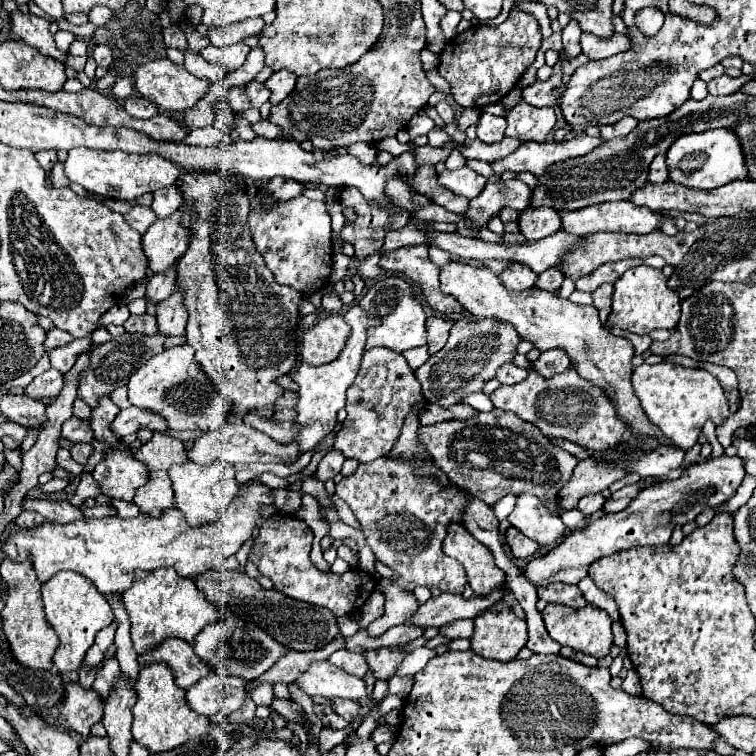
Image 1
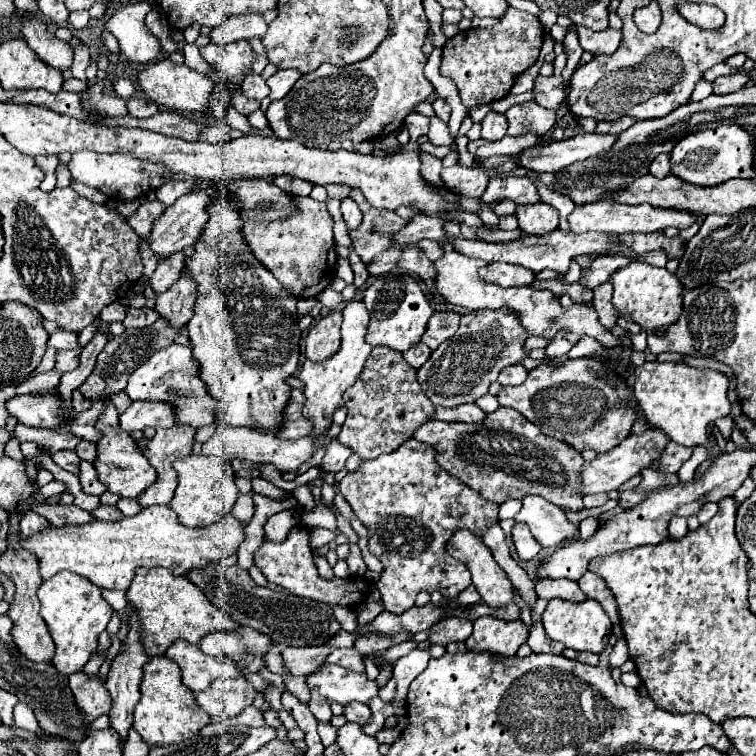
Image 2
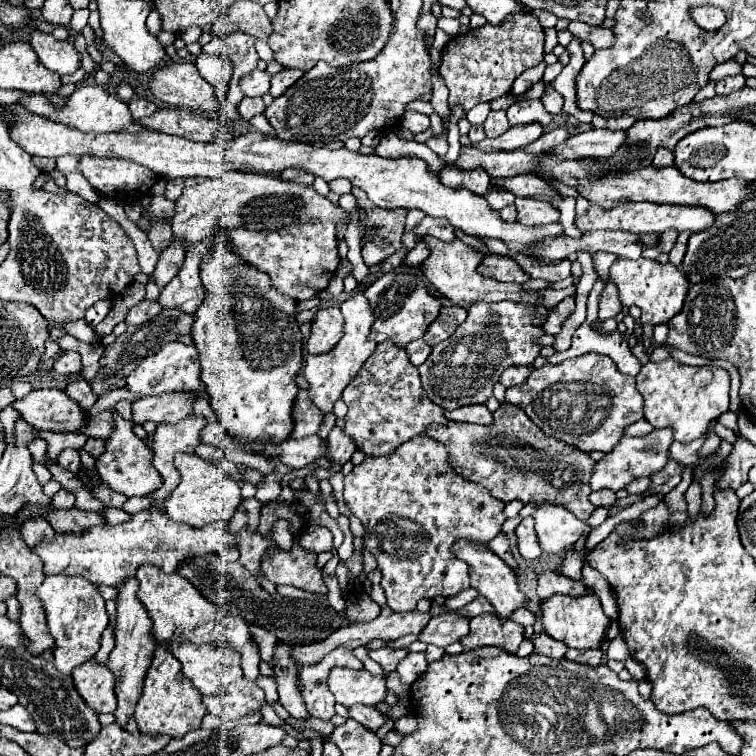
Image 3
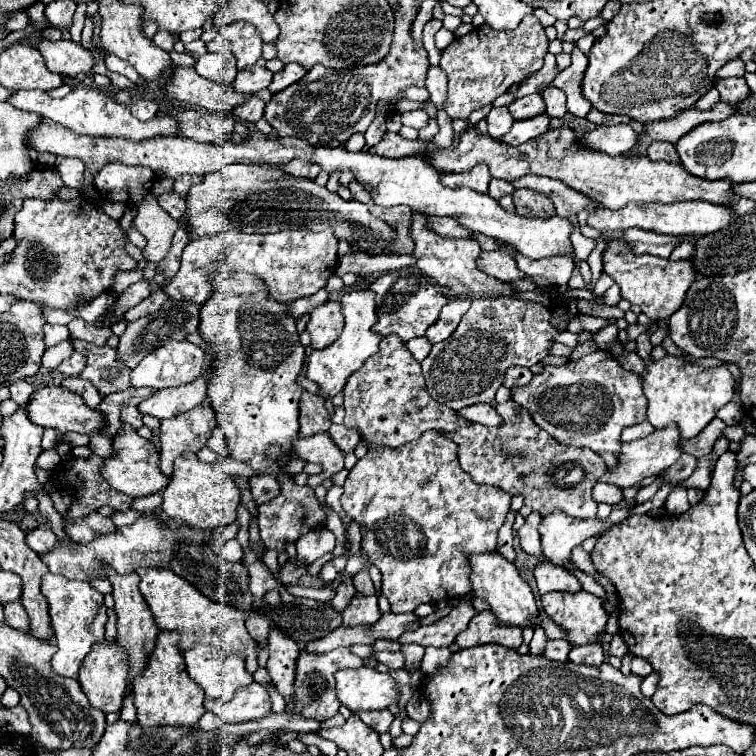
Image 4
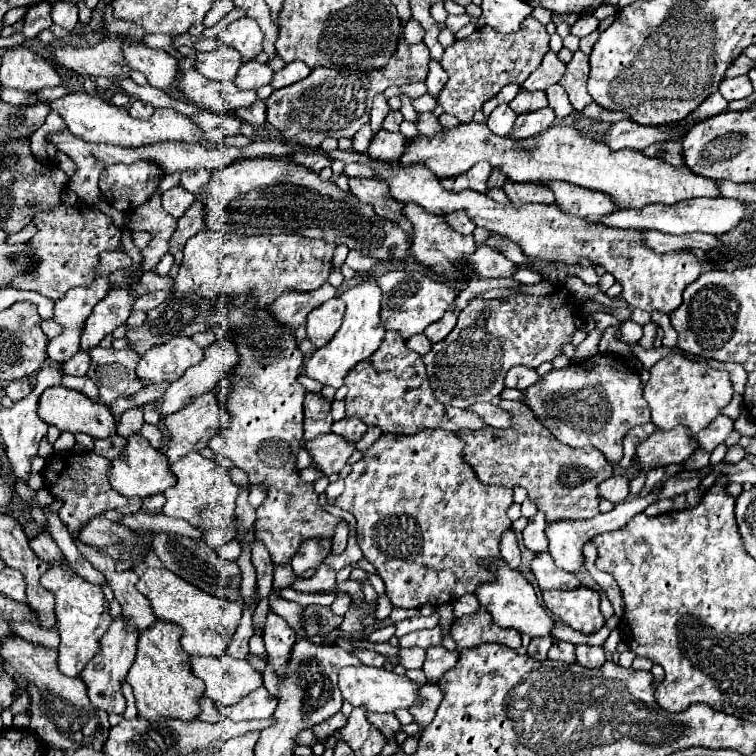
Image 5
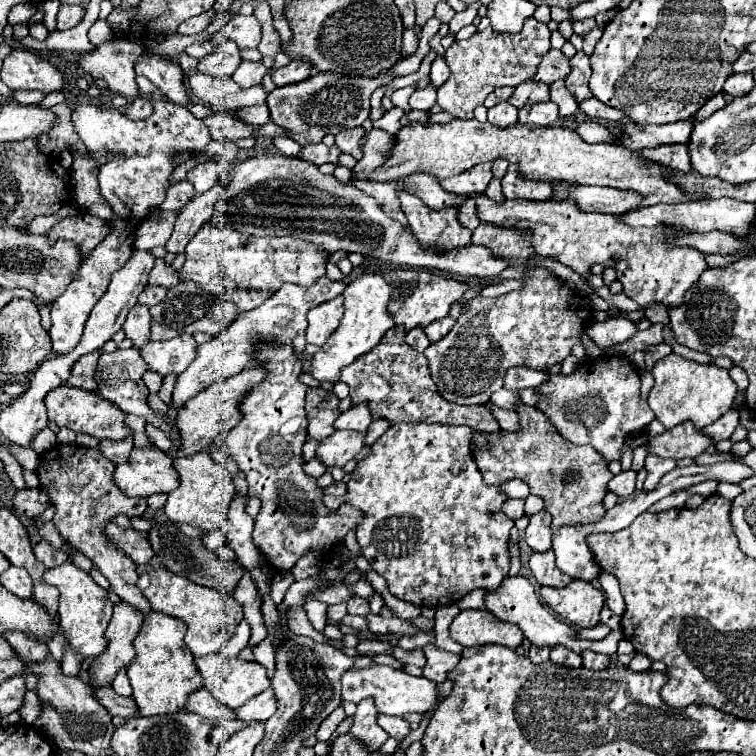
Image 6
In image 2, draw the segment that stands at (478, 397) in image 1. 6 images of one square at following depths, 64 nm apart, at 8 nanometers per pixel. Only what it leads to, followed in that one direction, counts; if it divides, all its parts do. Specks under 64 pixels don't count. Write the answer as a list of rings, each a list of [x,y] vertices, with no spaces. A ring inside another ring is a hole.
[[[489,393],[480,397],[475,403],[488,414],[494,412],[500,406],[496,397]]]

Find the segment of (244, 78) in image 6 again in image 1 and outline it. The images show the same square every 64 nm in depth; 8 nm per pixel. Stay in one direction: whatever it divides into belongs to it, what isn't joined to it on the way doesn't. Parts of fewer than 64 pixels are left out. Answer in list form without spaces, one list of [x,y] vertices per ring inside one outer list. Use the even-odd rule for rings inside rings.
[[[252,80],[252,82],[246,84],[246,96],[250,98],[254,108],[260,108],[270,98],[270,92],[268,92],[268,88],[262,82]]]

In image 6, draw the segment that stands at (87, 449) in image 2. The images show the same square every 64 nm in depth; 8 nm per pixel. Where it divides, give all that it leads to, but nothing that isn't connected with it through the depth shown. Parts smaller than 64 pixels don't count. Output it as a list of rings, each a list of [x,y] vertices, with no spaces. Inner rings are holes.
[[[132,438],[120,440],[120,442],[114,442],[114,440],[102,440],[102,442],[100,442],[100,450],[102,450],[104,456],[108,456],[108,460],[112,460],[114,464],[124,464],[124,462],[130,458],[132,448],[134,448]]]

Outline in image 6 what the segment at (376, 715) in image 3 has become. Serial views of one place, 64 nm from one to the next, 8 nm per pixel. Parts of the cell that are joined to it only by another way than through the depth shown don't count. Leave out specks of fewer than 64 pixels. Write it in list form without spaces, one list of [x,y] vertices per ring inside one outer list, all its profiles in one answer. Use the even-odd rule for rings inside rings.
[[[380,714],[380,716],[378,716],[378,724],[380,724],[392,738],[396,738],[398,742],[404,740],[404,738],[410,734],[410,724],[408,724],[404,718]]]

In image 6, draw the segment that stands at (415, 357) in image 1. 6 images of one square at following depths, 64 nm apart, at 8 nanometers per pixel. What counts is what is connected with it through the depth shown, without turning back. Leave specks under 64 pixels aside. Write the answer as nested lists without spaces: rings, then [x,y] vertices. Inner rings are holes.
[[[412,328],[408,334],[406,334],[406,342],[416,348],[418,352],[424,352],[424,348],[430,344],[428,336],[424,334],[424,328]]]

